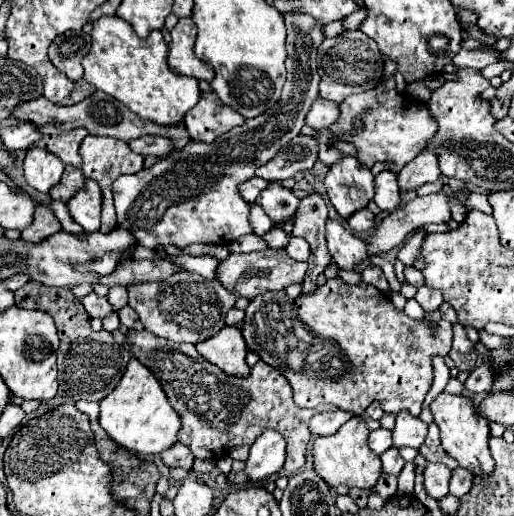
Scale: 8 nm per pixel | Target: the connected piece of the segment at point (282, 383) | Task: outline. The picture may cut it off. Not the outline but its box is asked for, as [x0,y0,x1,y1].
[129,331,335,473]

